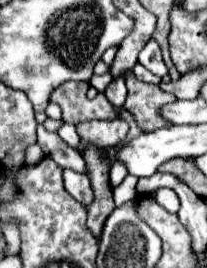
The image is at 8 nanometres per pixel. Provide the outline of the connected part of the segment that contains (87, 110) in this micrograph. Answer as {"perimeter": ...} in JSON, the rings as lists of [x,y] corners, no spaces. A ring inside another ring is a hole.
{"perimeter":[[[69,82],[59,86],[51,94],[51,102],[59,104],[63,110],[65,122],[79,124],[83,120],[114,120],[117,118],[111,102],[105,98],[104,93],[98,93],[96,98],[89,99],[85,96],[89,84],[87,82]]]}

